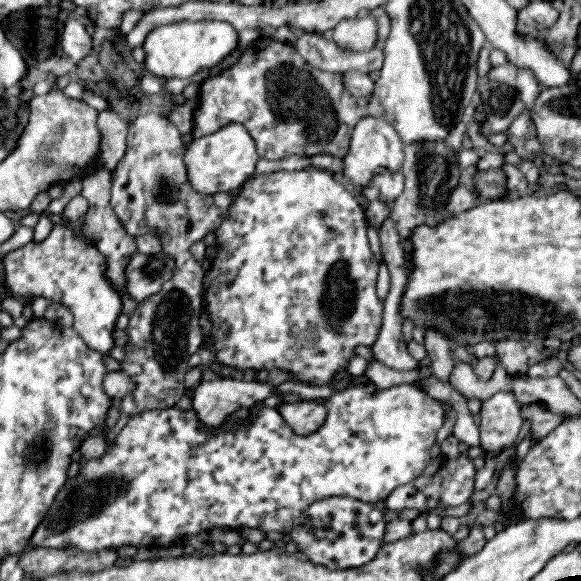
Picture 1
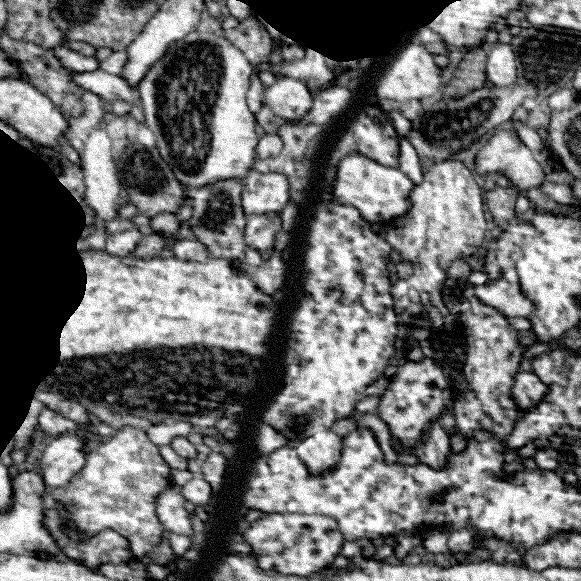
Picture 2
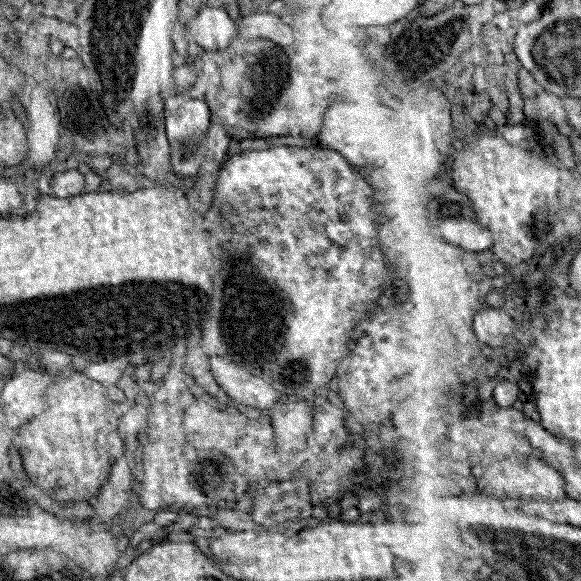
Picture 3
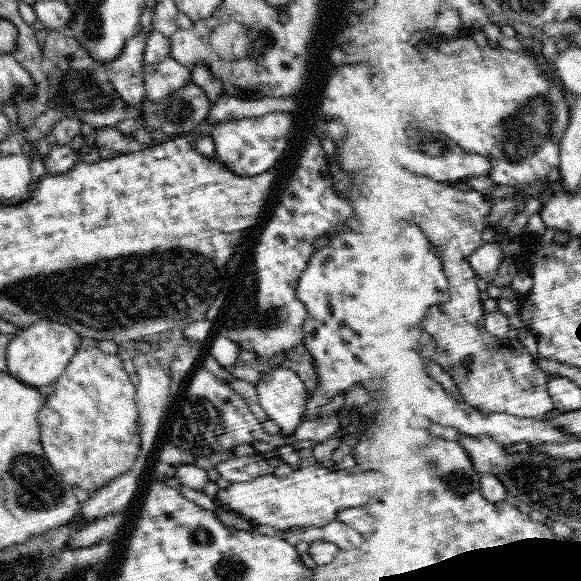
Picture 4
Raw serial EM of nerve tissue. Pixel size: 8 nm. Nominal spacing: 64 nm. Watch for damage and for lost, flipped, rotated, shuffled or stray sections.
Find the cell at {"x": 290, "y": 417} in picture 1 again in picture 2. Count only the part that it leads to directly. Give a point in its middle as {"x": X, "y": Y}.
{"x": 317, "y": 448}

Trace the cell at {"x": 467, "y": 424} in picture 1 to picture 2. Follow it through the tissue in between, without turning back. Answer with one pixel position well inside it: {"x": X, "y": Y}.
{"x": 197, "y": 492}

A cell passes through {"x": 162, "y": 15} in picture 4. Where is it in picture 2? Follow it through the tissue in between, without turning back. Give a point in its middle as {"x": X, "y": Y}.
{"x": 256, "y": 93}

